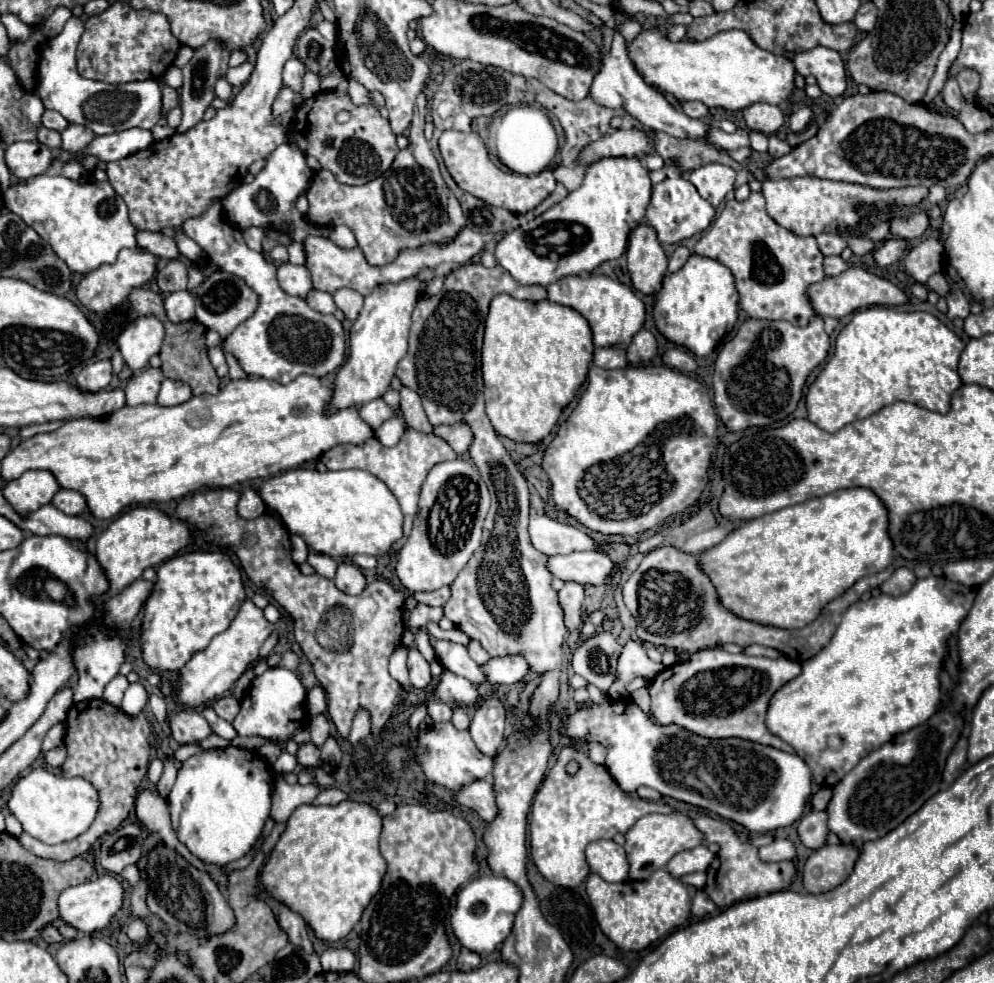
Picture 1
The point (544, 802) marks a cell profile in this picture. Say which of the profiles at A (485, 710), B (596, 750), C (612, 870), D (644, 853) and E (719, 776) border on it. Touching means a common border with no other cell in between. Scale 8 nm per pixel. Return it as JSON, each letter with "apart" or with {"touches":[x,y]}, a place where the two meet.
{"A":"apart","B":{"touches":[591,759]},"C":{"touches":[587,845]},"D":{"touches":[645,815]},"E":{"touches":[617,782]}}

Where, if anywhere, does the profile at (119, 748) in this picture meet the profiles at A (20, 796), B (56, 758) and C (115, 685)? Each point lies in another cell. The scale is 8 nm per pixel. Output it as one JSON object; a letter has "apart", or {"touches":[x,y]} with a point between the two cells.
{"A":{"touches":[87,828]},"B":{"touches":[66,755]},"C":{"touches":[110,703]}}

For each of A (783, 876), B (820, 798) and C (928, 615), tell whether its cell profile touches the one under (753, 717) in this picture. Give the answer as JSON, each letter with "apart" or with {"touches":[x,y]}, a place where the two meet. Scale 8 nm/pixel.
{"A":"apart","B":"apart","C":{"touches":[767,708]}}

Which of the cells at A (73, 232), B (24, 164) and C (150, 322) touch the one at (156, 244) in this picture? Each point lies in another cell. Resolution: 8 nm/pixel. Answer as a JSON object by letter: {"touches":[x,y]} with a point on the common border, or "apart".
{"A":{"touches":[136,238]},"B":"apart","C":"apart"}

